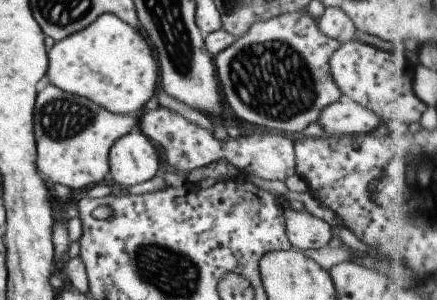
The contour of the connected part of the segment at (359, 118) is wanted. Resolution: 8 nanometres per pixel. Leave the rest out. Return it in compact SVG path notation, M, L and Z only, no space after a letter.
M346 97L325 107L316 122L326 136L374 134L382 124L377 113L357 105Z

